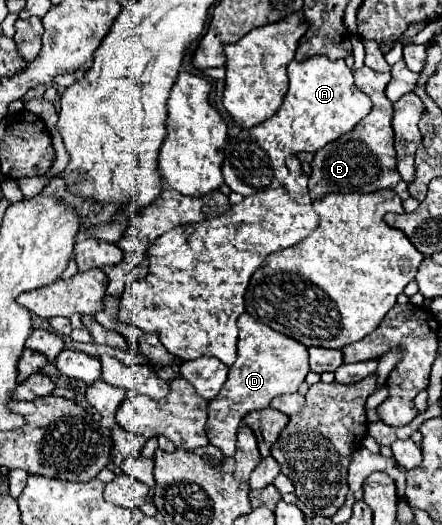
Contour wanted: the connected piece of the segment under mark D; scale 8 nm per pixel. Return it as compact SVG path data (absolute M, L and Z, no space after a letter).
M243 313L237 325L237 361L233 367L229 367L229 377L221 387L219 395L209 401L209 417L205 425L209 443L219 447L221 453L229 457L235 453L235 437L243 417L249 411L269 407L269 403L277 395L295 393L305 381L305 375L309 373L309 353L305 345L269 329L267 325L261 325L257 319L249 317L249 313Z

